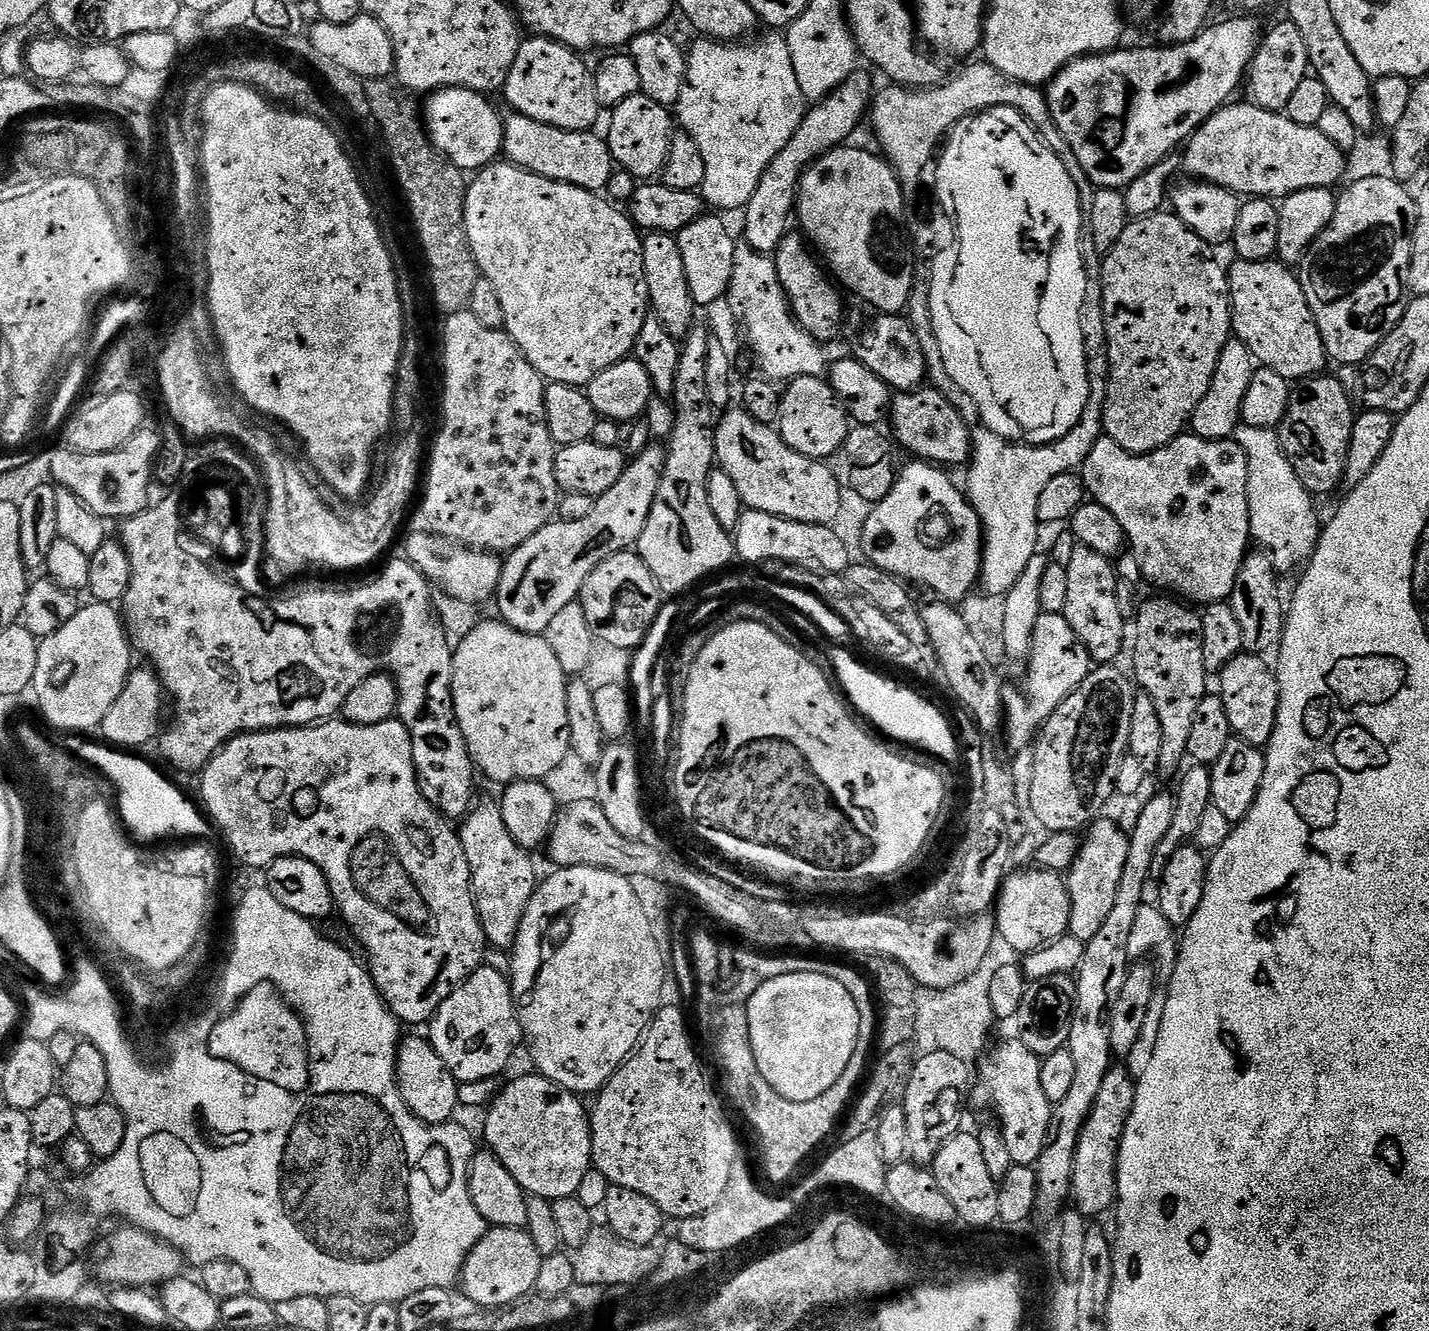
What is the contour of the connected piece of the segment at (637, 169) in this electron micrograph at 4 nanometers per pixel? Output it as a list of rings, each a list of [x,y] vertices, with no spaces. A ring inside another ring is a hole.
[[[641,94],[626,98],[626,102],[611,109],[610,116],[612,121],[608,124],[606,139],[613,161],[637,181],[648,182],[659,177],[663,173],[666,154],[670,150],[670,138],[674,131],[673,113],[654,102],[654,98],[646,98]]]

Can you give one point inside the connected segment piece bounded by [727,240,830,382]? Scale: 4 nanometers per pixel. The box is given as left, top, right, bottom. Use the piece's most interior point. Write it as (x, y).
(784, 350)

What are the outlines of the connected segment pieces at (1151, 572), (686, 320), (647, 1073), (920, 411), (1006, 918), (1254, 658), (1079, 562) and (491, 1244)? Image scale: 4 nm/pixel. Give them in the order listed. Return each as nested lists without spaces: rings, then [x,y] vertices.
[[[1104,434],[1101,435],[1098,442],[1094,442],[1094,450],[1090,450],[1086,461],[1087,468],[1087,495],[1096,503],[1110,510],[1115,518],[1118,518],[1118,523],[1127,536],[1126,540],[1130,545],[1130,552],[1136,556],[1140,563],[1141,574],[1147,583],[1157,584],[1160,587],[1157,589],[1163,590],[1165,593],[1175,594],[1177,597],[1187,598],[1189,601],[1197,600],[1197,602],[1192,602],[1200,606],[1219,604],[1231,597],[1238,578],[1238,570],[1250,551],[1250,541],[1252,540],[1252,527],[1250,526],[1250,514],[1248,513],[1248,495],[1246,494],[1246,478],[1248,477],[1246,454],[1242,450],[1242,446],[1236,444],[1235,439],[1204,440],[1195,434],[1181,434],[1176,439],[1171,440],[1165,448],[1145,452],[1142,456],[1136,456],[1122,446],[1118,446],[1118,442],[1114,442],[1107,434]]]
[[[649,232],[643,237],[642,270],[646,270],[646,290],[651,311],[655,319],[666,326],[678,342],[683,341],[688,332],[697,323],[698,305],[690,298],[690,286],[686,282],[686,265],[682,262],[682,250],[676,236],[671,232]]]
[[[661,1007],[652,1017],[652,1023],[636,1051],[608,1079],[595,1100],[596,1109],[590,1112],[592,1163],[602,1174],[606,1174],[609,1185],[626,1186],[626,1190],[646,1194],[654,1206],[663,1210],[665,1217],[676,1216],[677,1221],[704,1215],[718,1205],[730,1182],[730,1172],[738,1155],[736,1136],[692,1049],[688,1024],[678,1009]]]
[[[921,386],[915,392],[901,392],[892,401],[890,413],[891,431],[901,449],[913,452],[913,457],[937,466],[969,463],[972,454],[972,430],[966,426],[962,414],[946,402],[937,388]]]
[[[1031,866],[1025,872],[1013,871],[1000,888],[994,905],[996,930],[1014,951],[1027,954],[1062,938],[1070,922],[1070,894],[1059,871]]]
[[[1241,654],[1218,673],[1218,695],[1226,706],[1233,733],[1259,749],[1267,746],[1274,734],[1280,705],[1280,681],[1276,678],[1273,665],[1264,660],[1267,659],[1260,654]]]
[[[1077,543],[1073,558],[1066,567],[1066,606],[1062,615],[1086,646],[1093,661],[1100,666],[1108,666],[1120,656],[1124,648],[1124,628],[1126,622],[1118,611],[1117,565],[1109,557],[1103,556],[1090,546]]]
[[[489,1227],[478,1246],[470,1250],[459,1283],[464,1284],[465,1294],[477,1309],[502,1308],[535,1289],[543,1261],[538,1246],[534,1246],[534,1238],[525,1229]]]

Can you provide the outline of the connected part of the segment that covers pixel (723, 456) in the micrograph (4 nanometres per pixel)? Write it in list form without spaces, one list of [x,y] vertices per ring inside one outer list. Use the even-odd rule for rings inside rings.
[[[728,410],[719,417],[716,425],[716,460],[719,471],[730,474],[738,494],[742,498],[745,509],[753,508],[771,516],[781,516],[787,520],[810,522],[811,524],[831,525],[832,520],[840,516],[840,483],[834,478],[831,467],[827,463],[811,460],[798,454],[780,437],[779,431],[773,425],[763,424],[746,411]]]

